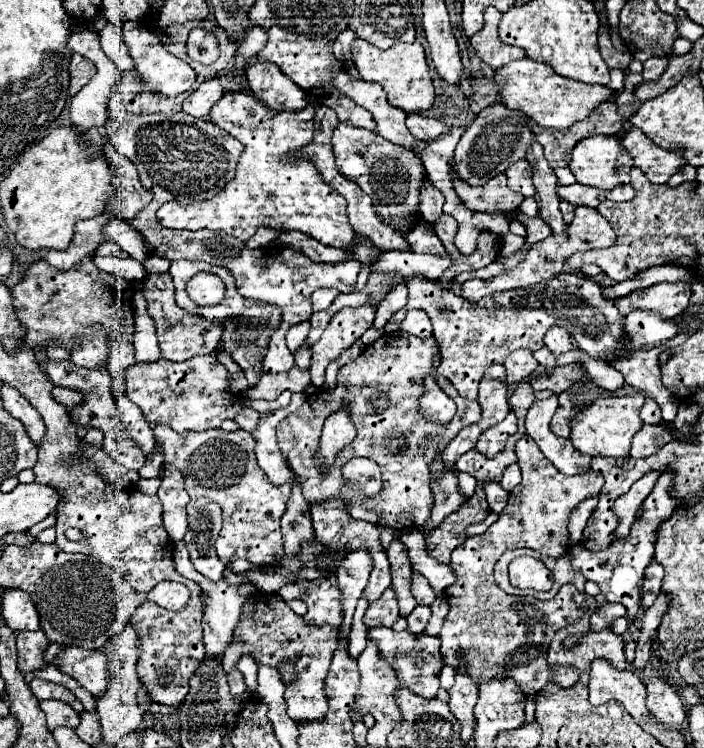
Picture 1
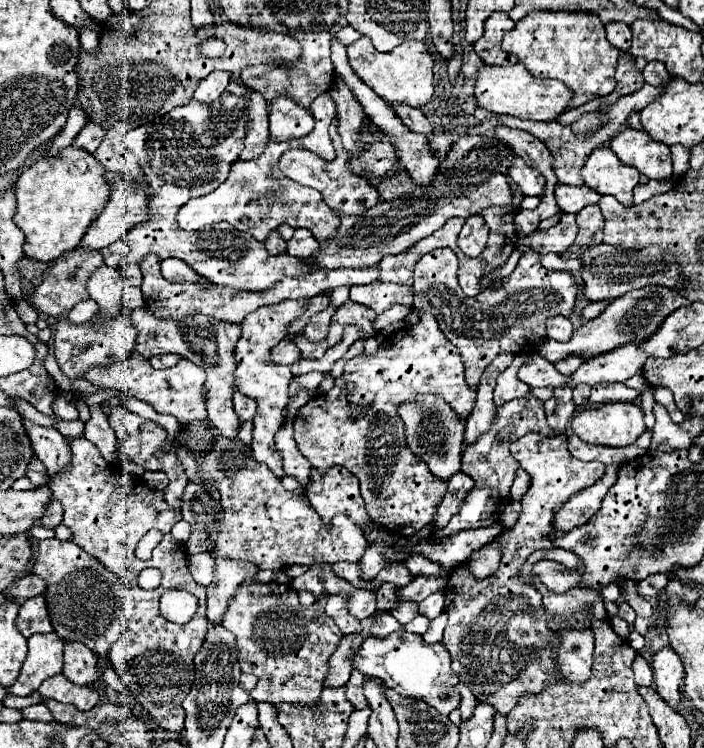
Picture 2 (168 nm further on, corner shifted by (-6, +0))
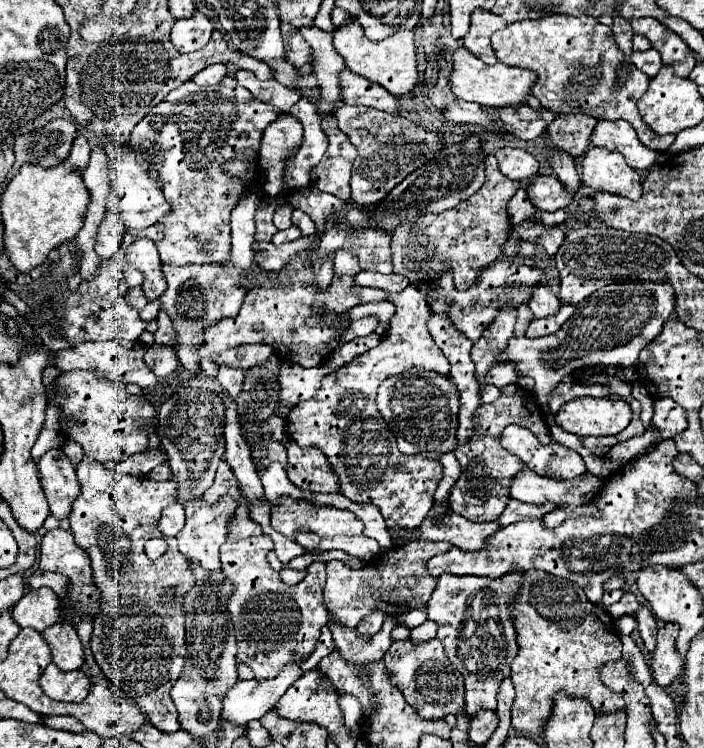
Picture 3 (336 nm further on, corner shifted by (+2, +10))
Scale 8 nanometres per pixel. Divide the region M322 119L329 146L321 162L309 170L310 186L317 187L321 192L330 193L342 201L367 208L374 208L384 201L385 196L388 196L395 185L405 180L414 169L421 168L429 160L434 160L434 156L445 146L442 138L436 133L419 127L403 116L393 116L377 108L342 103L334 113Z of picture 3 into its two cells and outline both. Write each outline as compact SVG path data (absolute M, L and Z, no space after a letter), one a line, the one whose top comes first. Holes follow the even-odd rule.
M342 103L333 114L339 129L357 151L350 179L350 203L359 206L376 207L395 185L405 180L414 169L434 160L434 156L445 146L436 133L419 127L403 116L393 116L377 108Z
M333 113L322 119L329 146L321 162L309 170L310 186L317 187L321 192L330 193L342 201L350 202L350 179L357 151L339 129Z

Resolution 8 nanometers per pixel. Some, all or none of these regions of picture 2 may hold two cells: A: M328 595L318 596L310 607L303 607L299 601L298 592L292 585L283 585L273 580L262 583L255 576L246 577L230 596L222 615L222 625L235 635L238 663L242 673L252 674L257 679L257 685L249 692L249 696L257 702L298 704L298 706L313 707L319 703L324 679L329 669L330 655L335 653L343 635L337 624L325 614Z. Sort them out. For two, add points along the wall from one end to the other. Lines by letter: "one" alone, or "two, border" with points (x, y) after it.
A: one

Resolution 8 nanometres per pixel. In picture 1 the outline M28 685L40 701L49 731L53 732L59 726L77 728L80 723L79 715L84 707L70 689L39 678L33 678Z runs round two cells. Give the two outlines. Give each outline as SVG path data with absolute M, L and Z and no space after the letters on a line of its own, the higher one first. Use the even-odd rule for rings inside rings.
M33 678L31 683L28 685L38 701L61 701L62 703L71 706L76 713L81 714L81 712L84 711L81 701L72 693L70 689L67 689L66 687L62 687L57 683L51 683L51 681L45 681L39 678Z
M40 701L40 707L46 716L46 727L51 732L59 726L76 729L80 723L80 714L76 713L71 706L61 701Z

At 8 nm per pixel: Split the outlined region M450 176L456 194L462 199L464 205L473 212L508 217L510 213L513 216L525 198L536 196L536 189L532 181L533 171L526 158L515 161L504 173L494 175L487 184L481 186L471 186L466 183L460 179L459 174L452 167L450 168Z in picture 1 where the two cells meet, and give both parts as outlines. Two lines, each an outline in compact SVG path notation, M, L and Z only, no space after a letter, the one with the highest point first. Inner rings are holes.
M519 159L504 171L507 178L507 186L516 194L521 194L525 198L536 196L536 189L534 187L532 176L533 171L527 159Z
M452 167L450 176L456 194L473 212L508 217L510 213L513 216L525 199L523 195L509 189L504 173L494 175L487 184L481 186L471 186L466 183Z

